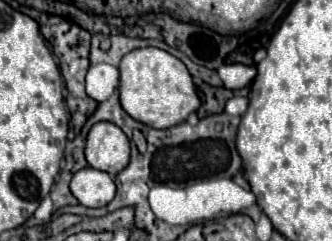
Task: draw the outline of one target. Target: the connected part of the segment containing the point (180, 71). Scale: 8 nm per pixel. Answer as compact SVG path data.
M146 46L128 52L120 62L120 104L122 108L138 122L152 128L170 128L188 118L190 112L196 112L200 98L196 94L192 76L188 68L166 50Z

